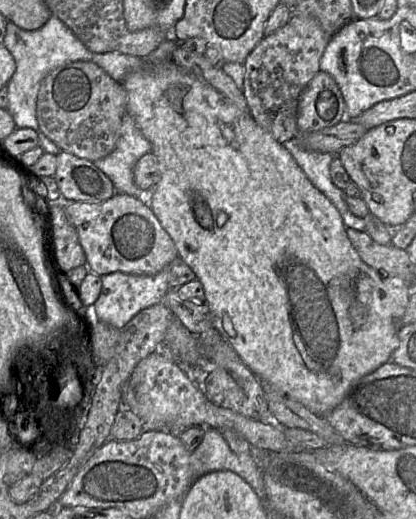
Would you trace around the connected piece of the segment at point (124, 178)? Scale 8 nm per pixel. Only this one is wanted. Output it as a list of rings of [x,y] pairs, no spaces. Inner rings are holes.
[[[126,112],[115,149],[93,163],[108,176],[117,193],[132,195],[147,202],[148,191],[141,190],[135,184],[133,170],[138,160],[151,152],[151,149],[151,143],[138,128],[133,117]]]

